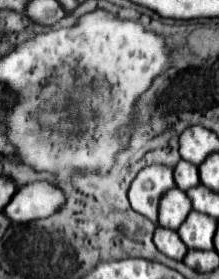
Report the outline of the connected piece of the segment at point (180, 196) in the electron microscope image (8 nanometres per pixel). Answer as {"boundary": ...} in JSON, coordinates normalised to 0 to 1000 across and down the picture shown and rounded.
{"boundary":[[[822,674],[758,681],[731,710],[721,803],[740,817],[813,824],[813,810],[849,789],[868,753],[877,753],[877,731],[868,731],[868,710],[849,703],[849,688],[831,688]]]}

